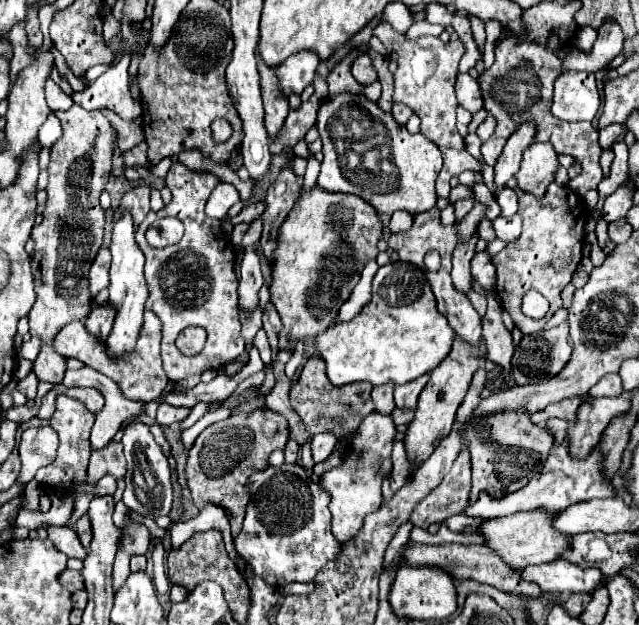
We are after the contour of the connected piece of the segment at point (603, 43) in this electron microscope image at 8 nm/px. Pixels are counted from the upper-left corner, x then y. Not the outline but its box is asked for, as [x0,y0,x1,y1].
[563,18,623,72]

